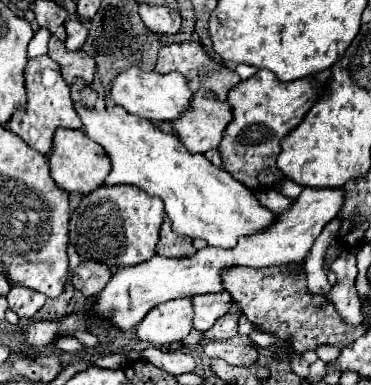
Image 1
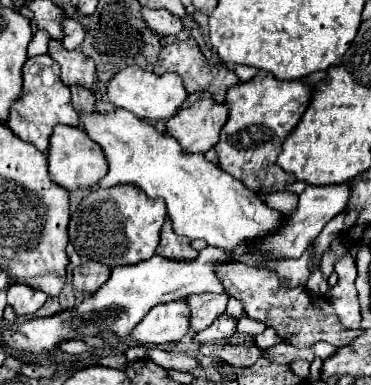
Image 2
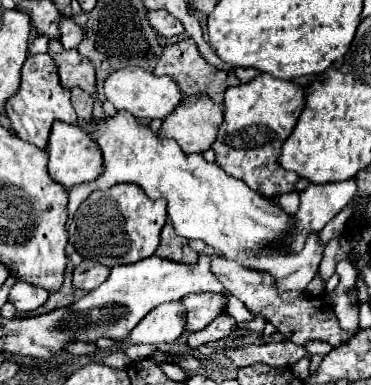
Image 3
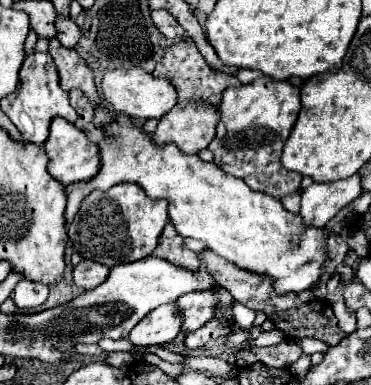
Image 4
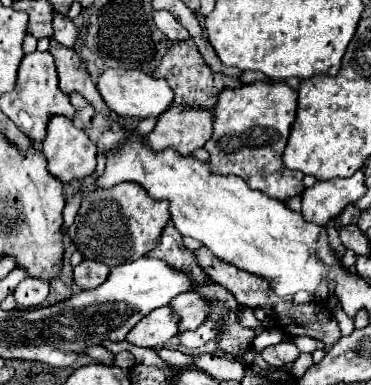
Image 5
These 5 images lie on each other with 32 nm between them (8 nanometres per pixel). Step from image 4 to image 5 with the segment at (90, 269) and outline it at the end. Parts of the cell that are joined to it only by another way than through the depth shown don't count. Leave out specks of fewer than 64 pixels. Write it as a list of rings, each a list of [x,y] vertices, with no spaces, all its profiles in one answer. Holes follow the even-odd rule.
[[[84,260],[74,268],[74,282],[78,288],[96,288],[100,286],[110,274],[110,268],[106,264],[100,264],[98,260]]]

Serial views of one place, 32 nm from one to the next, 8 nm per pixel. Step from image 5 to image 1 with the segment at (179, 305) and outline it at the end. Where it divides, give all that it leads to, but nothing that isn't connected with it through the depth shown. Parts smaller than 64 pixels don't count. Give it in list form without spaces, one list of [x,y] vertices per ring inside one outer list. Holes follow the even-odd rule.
[[[228,292],[218,294],[204,294],[204,296],[192,296],[192,308],[194,308],[194,330],[204,332],[212,328],[212,324],[228,312],[228,306],[232,302],[232,296]]]

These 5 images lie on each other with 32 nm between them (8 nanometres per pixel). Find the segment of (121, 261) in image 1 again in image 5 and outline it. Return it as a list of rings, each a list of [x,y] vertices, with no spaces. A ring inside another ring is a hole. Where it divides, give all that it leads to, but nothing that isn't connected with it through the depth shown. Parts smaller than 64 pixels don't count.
[[[122,182],[112,188],[100,188],[82,200],[68,234],[84,258],[100,260],[110,268],[146,256],[158,242],[160,232],[170,222],[168,202],[154,200],[136,182]]]

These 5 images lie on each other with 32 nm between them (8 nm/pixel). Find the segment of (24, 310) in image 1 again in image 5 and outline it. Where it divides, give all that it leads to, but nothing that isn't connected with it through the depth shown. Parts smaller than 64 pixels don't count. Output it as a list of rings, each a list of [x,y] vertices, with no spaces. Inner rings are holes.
[[[34,278],[22,280],[14,290],[18,308],[36,308],[36,306],[40,306],[48,296],[48,284],[50,284],[48,280],[34,280]]]

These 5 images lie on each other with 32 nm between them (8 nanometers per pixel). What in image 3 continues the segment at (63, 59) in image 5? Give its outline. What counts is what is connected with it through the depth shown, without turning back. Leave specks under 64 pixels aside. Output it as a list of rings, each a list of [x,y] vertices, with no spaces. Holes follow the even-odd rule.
[[[50,40],[48,54],[54,58],[58,66],[58,76],[62,88],[82,88],[86,94],[96,98],[96,86],[94,86],[94,66],[90,60],[80,56],[76,50],[66,50],[60,40]]]

